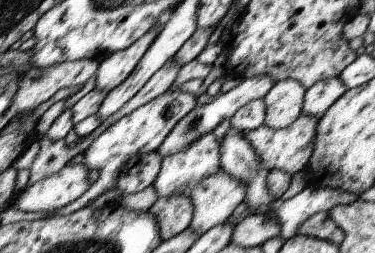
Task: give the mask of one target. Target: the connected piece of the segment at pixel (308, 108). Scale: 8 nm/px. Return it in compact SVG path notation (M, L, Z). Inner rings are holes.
M339 77L319 81L306 90L305 97L303 98L302 112L307 116L315 116L315 118L321 119L321 116L323 116L347 90L345 84L341 82Z

